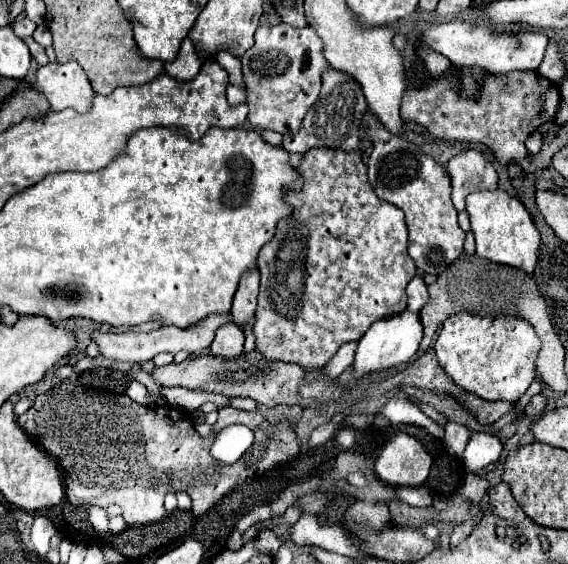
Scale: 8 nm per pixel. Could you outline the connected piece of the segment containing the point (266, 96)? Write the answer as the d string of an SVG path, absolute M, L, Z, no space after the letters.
M260 25L256 43L242 57L242 73L248 89L248 121L260 129L272 129L282 135L296 133L306 111L318 99L322 71L328 61L322 53L322 41L314 29L280 25Z

